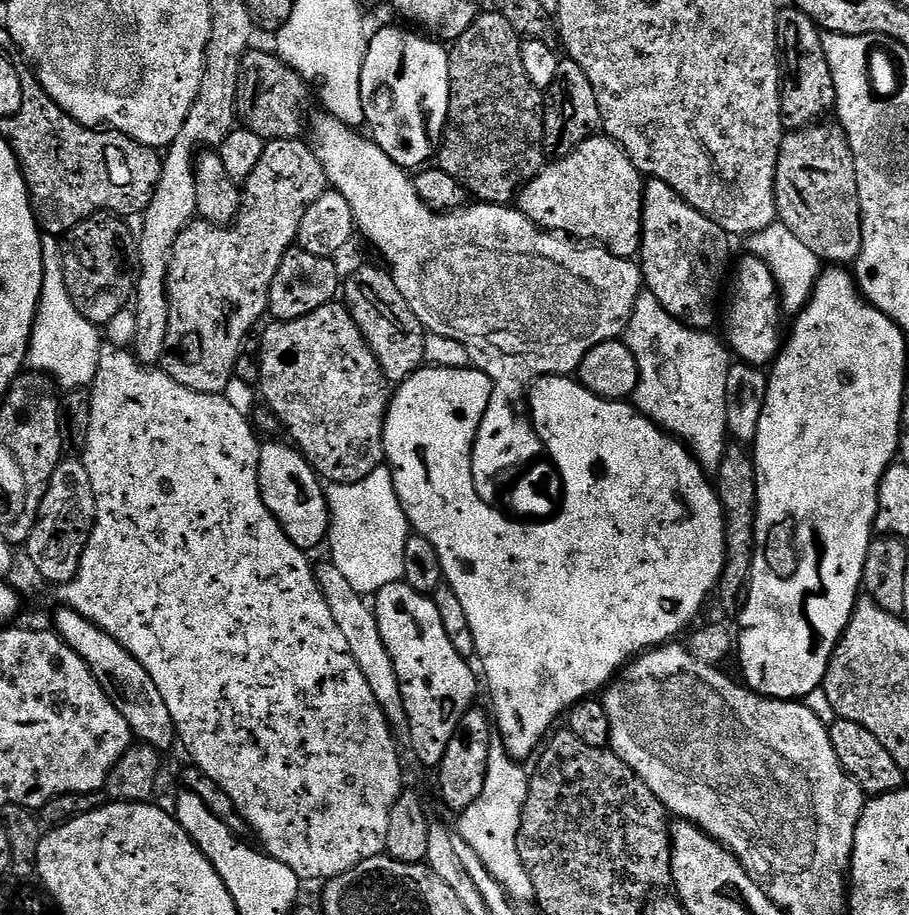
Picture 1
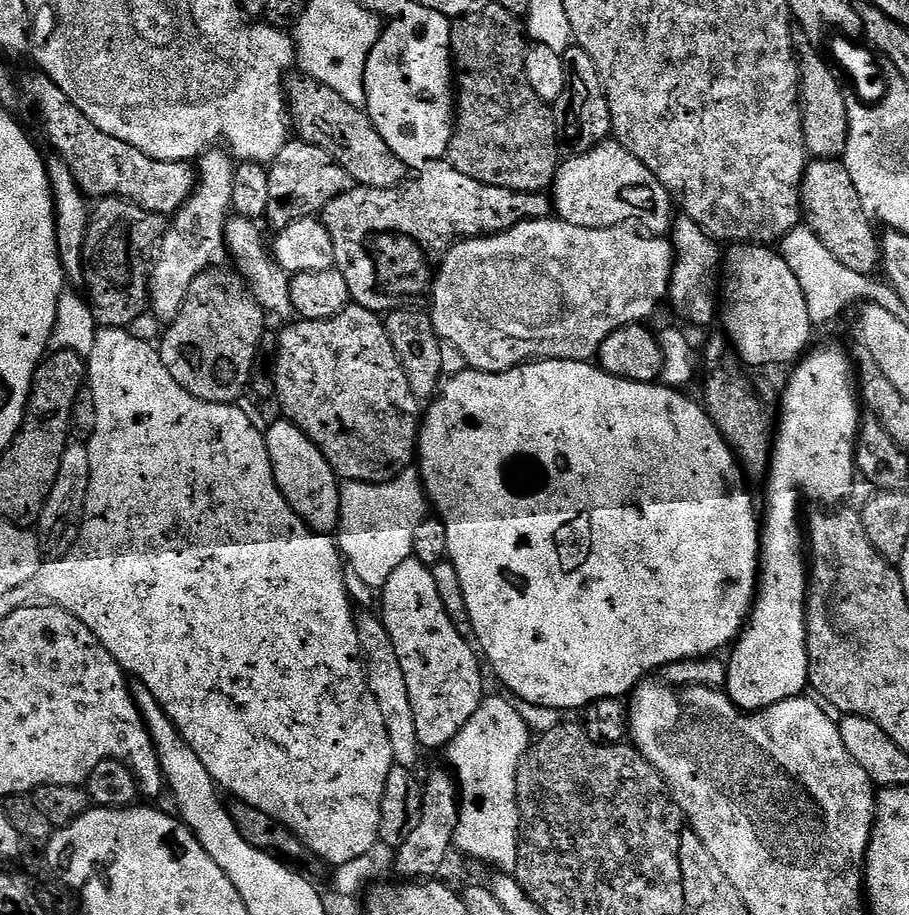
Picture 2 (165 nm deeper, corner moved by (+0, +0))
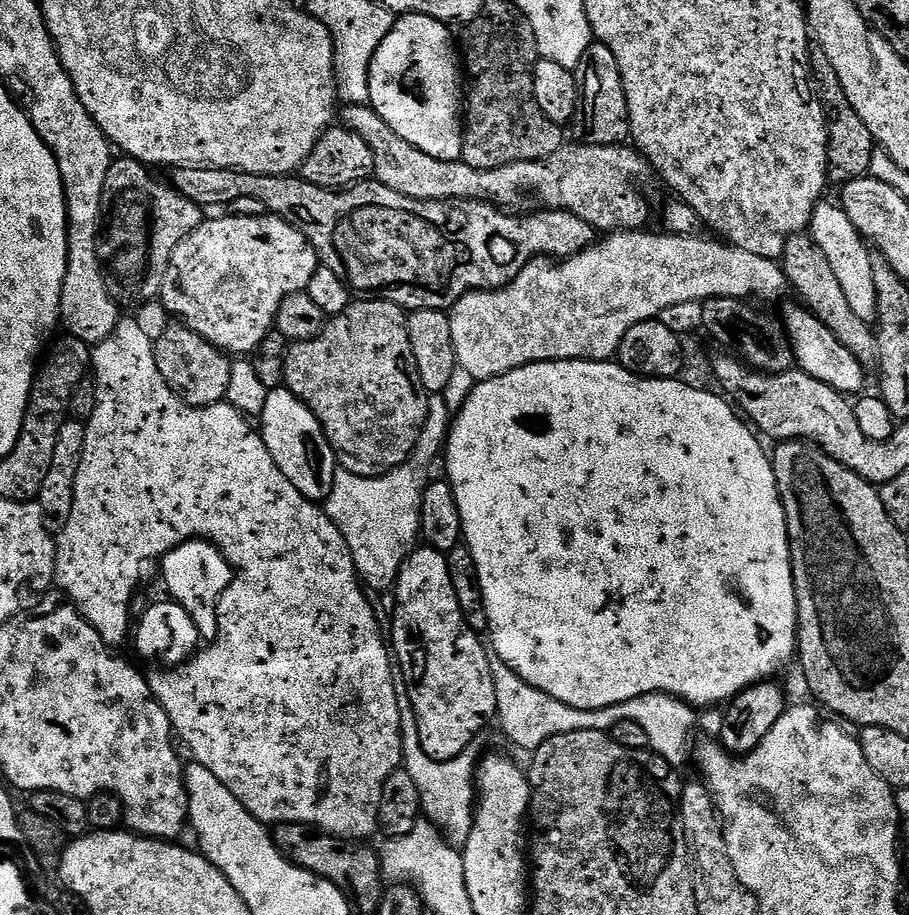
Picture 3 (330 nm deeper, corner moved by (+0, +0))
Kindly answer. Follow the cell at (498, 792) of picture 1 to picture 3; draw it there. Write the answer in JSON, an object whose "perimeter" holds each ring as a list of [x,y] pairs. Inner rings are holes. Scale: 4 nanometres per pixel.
{"perimeter":[[[411,710],[400,713],[400,729],[404,739],[403,767],[407,768],[410,778],[414,778],[414,786],[418,786],[418,794],[422,798],[422,812],[428,823],[440,830],[441,836],[453,846],[462,846],[468,840],[472,829],[474,805],[478,800],[476,790],[476,770],[478,756],[469,750],[452,760],[431,760],[424,753],[420,739],[416,733],[416,719]]]}

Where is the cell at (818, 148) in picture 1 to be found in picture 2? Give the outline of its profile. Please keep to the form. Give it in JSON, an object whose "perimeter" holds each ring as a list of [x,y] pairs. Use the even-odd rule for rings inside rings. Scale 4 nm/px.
{"perimeter":[[[812,160],[804,169],[804,182],[800,187],[802,216],[807,227],[822,238],[822,246],[842,262],[842,266],[854,270],[854,274],[871,277],[882,264],[882,244],[876,240],[874,224],[863,212],[862,201],[854,188],[850,174],[843,163],[834,160]]]}

